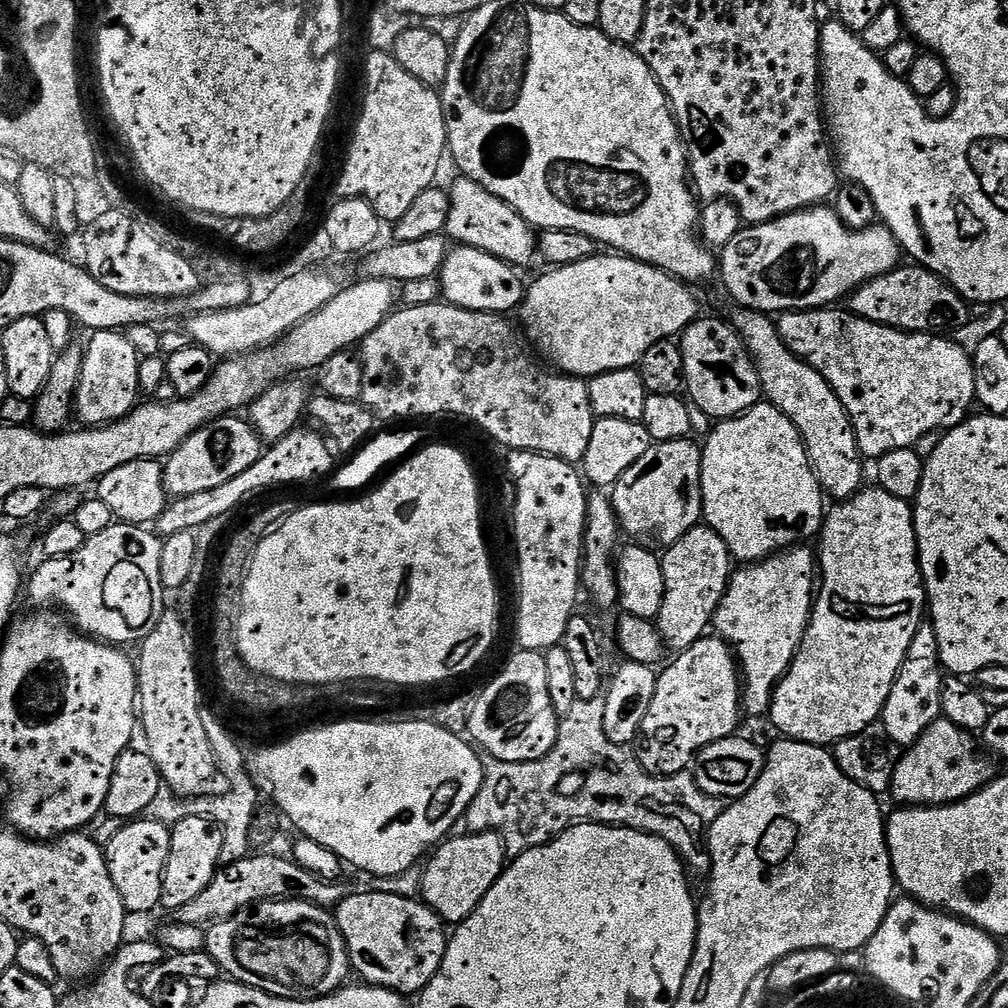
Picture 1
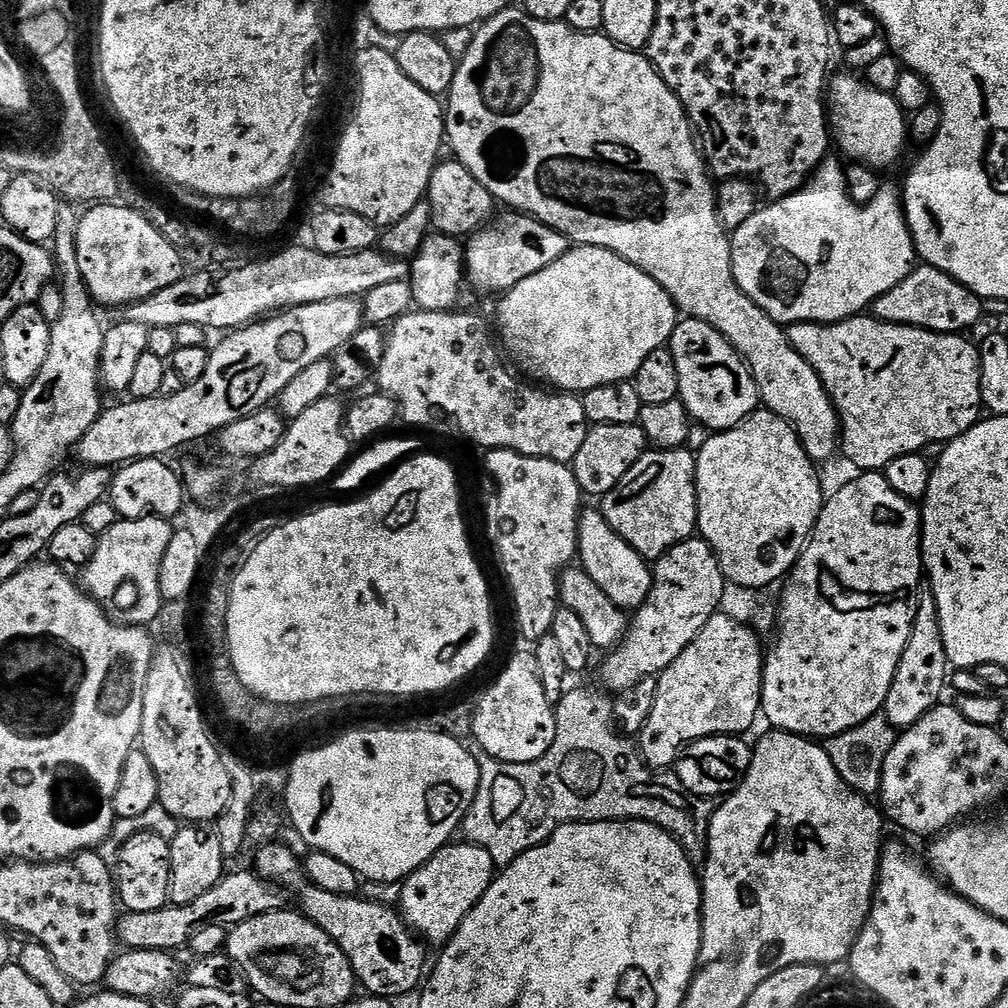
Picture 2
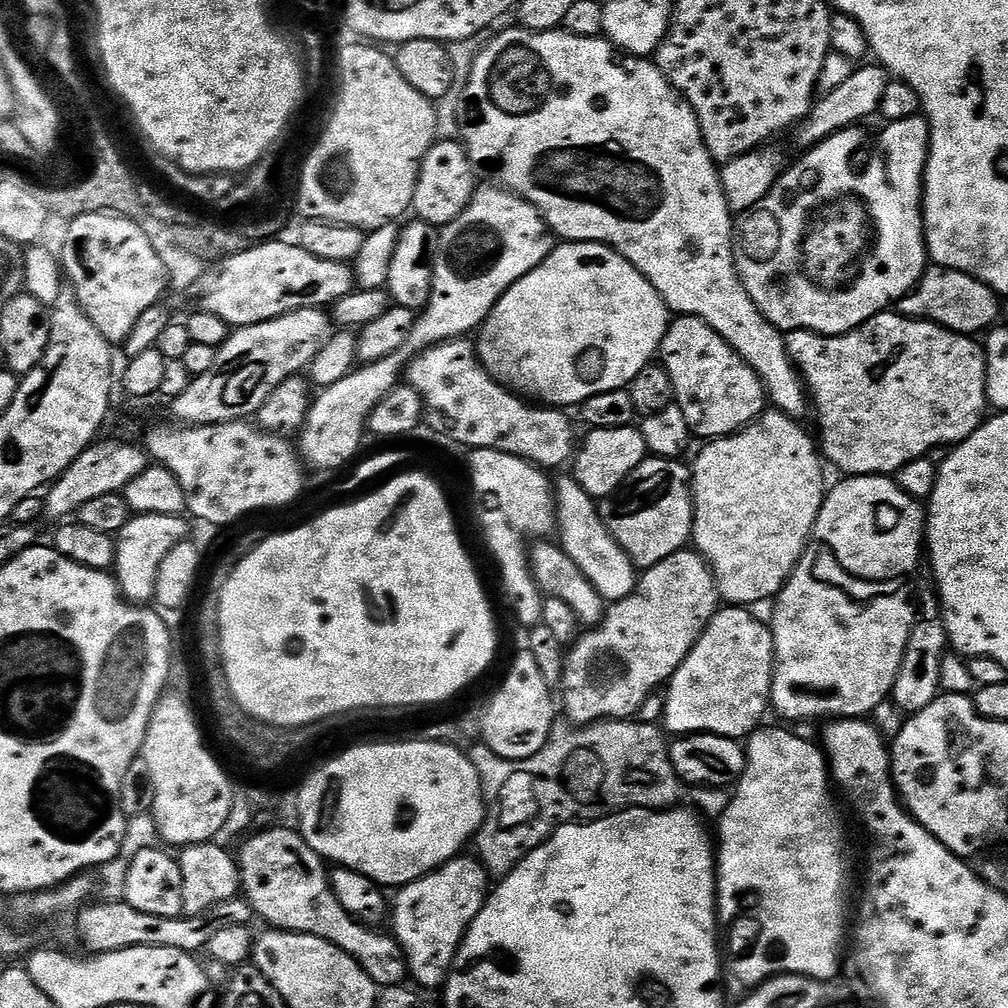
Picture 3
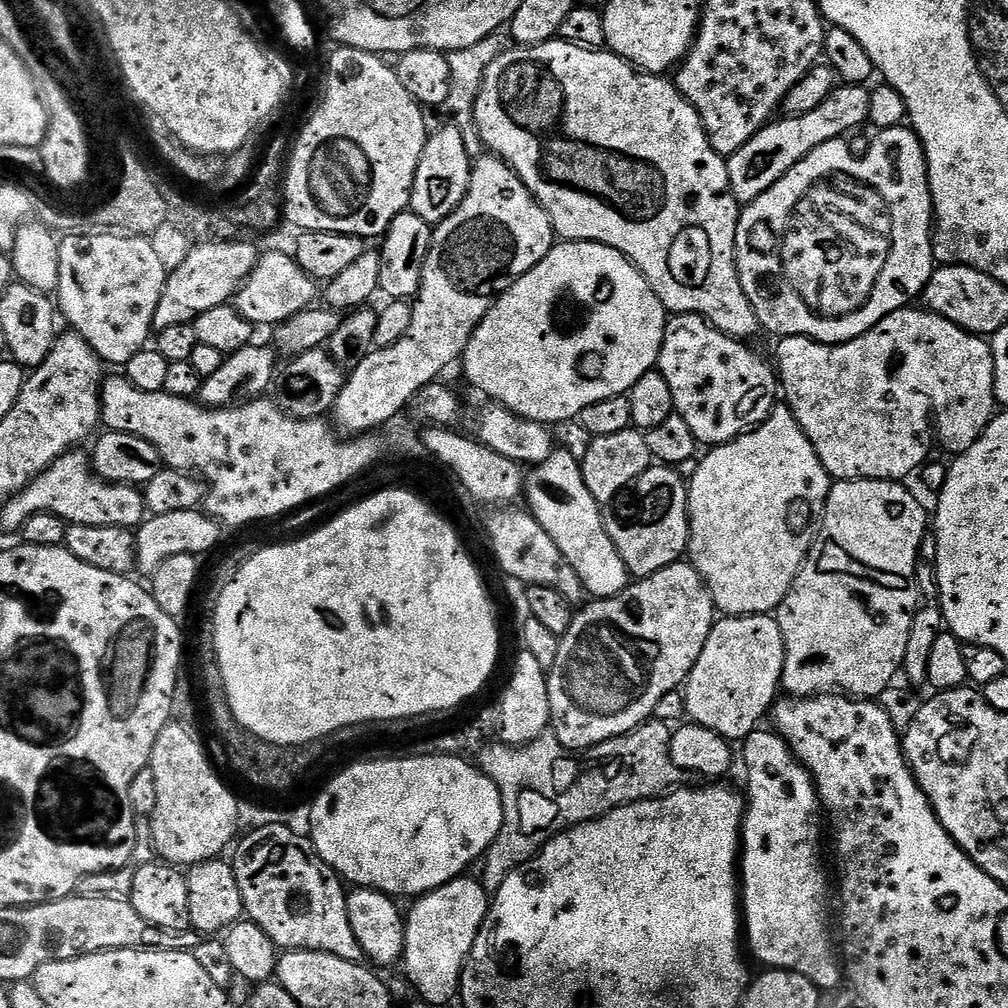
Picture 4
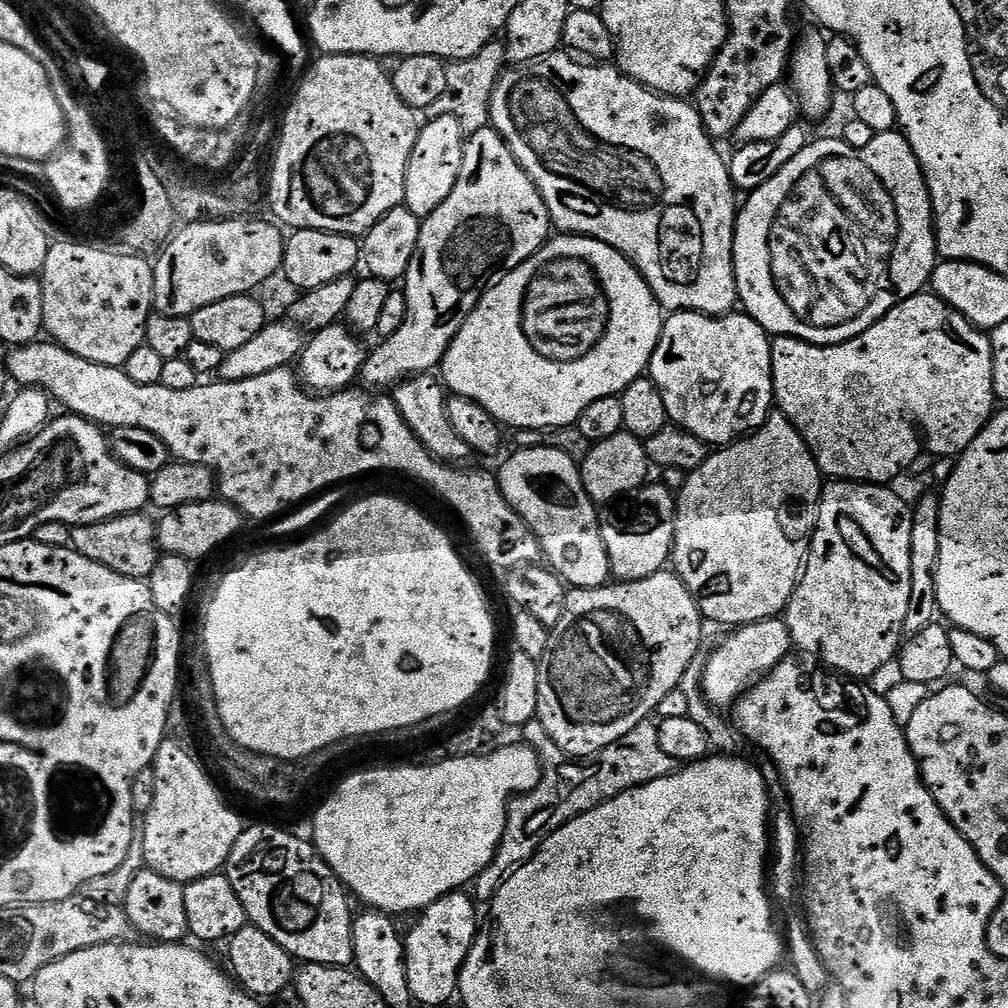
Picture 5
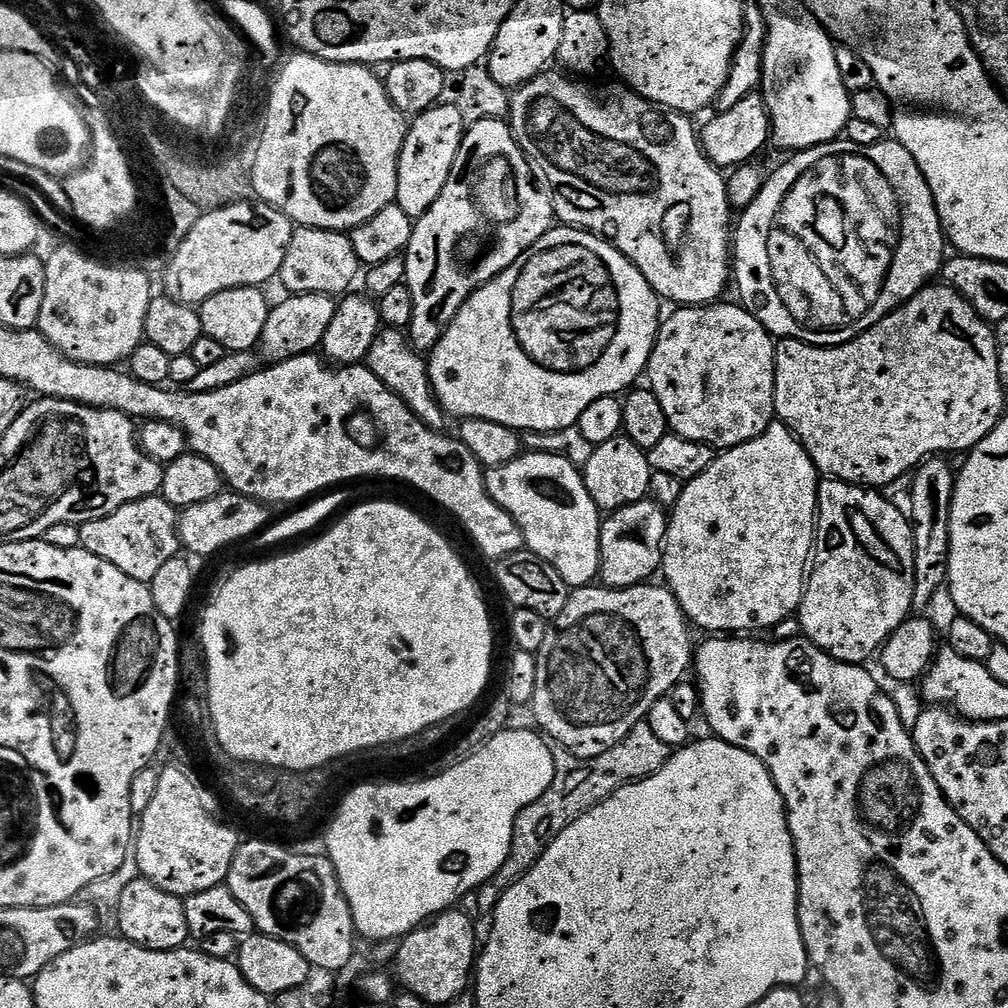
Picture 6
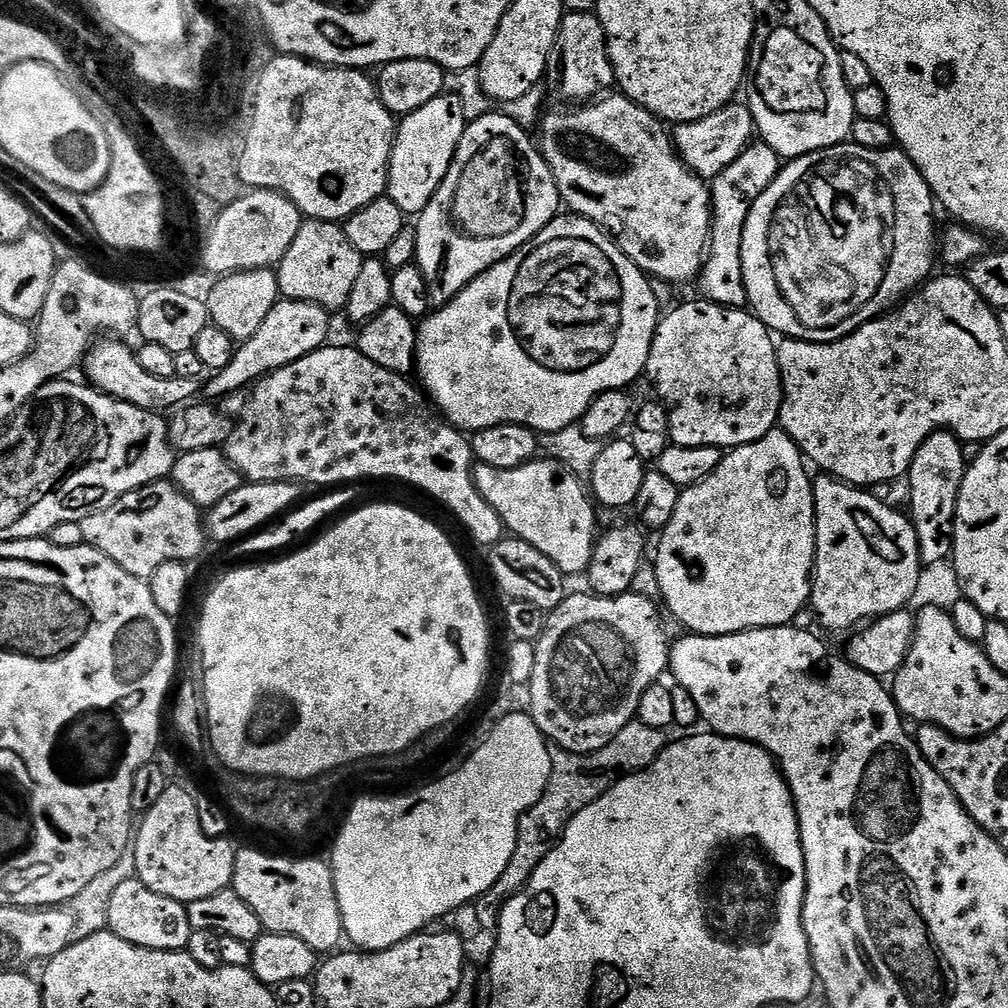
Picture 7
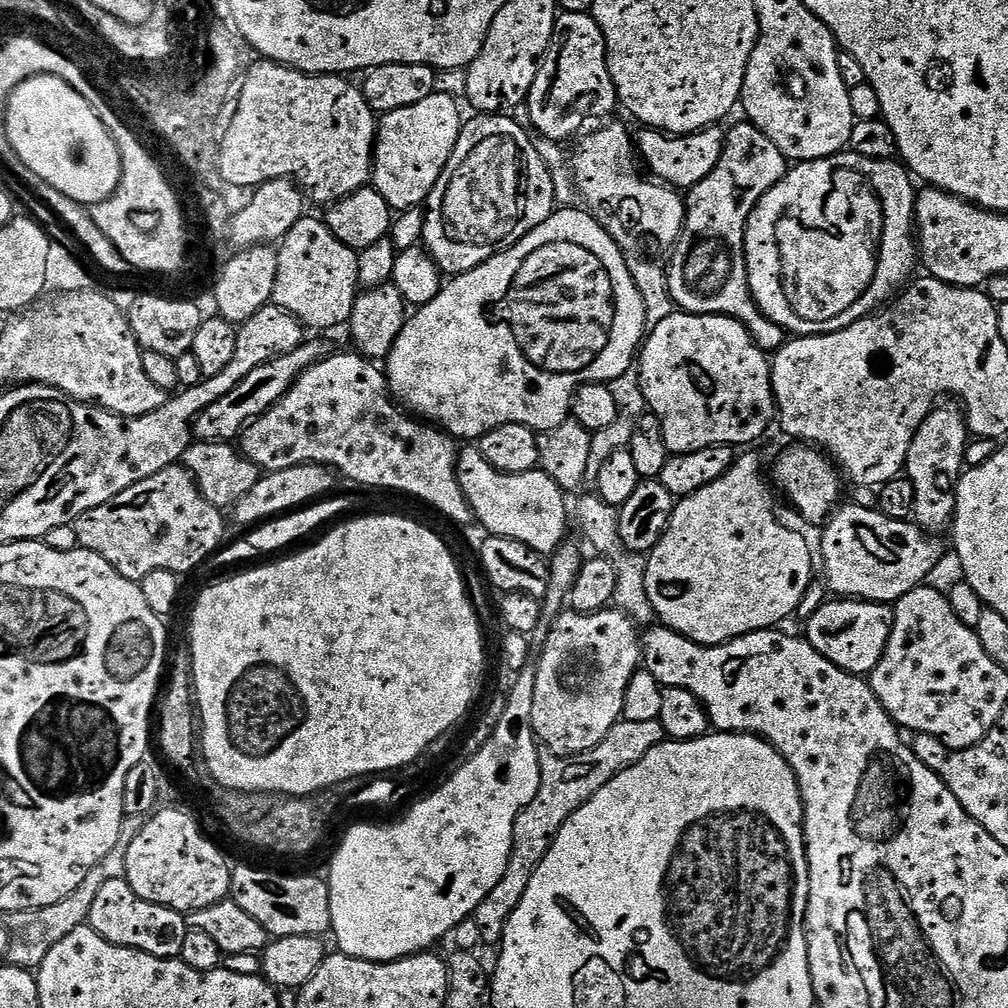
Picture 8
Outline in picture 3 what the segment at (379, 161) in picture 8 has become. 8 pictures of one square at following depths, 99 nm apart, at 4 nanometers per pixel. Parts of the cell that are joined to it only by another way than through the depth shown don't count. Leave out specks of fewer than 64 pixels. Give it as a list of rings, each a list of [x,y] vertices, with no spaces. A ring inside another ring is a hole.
[[[441,139],[432,145],[426,158],[420,164],[420,177],[414,190],[411,211],[419,219],[433,226],[448,224],[472,201],[472,194],[478,187],[474,165],[464,151],[463,143]]]

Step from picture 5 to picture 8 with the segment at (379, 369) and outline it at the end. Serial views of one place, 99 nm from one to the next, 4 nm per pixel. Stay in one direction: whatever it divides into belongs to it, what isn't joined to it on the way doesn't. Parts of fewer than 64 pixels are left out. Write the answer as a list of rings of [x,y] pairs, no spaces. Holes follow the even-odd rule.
[[[480,114],[475,118],[477,120],[469,124],[467,121],[461,127],[454,154],[450,154],[446,170],[442,170],[434,190],[429,194],[424,213],[423,247],[427,248],[441,273],[449,277],[461,276],[491,256],[514,247],[523,236],[530,234],[530,230],[542,226],[542,222],[546,222],[557,207],[550,170],[531,145],[529,129],[508,114]]]

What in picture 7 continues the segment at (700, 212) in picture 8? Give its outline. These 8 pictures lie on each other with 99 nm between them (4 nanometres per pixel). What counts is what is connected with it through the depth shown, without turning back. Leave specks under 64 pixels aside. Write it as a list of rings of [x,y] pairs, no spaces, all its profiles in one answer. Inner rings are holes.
[[[753,142],[735,162],[730,162],[722,174],[711,181],[712,230],[706,249],[706,259],[700,269],[699,295],[724,308],[744,308],[748,302],[742,274],[742,234],[744,223],[758,197],[774,182],[780,173],[782,158],[763,142]]]

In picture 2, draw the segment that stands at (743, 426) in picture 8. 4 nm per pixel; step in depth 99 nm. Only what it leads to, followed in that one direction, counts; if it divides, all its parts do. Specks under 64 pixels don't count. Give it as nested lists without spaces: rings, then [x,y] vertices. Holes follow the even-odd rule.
[[[681,319],[672,332],[670,347],[674,354],[674,366],[678,366],[678,399],[684,403],[689,417],[695,423],[711,428],[713,433],[724,432],[743,424],[744,419],[761,407],[760,391],[754,382],[752,371],[732,349],[732,344],[726,342],[726,338],[718,334],[718,330],[714,330],[714,326],[701,320]]]

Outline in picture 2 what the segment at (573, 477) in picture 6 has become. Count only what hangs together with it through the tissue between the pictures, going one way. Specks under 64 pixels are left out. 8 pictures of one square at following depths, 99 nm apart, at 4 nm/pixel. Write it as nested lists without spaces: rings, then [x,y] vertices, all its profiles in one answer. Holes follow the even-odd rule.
[[[585,507],[580,513],[578,526],[578,560],[586,574],[598,582],[598,590],[610,598],[610,602],[625,610],[635,610],[648,601],[652,589],[652,568],[649,561],[634,550],[606,522],[606,518],[595,507]]]

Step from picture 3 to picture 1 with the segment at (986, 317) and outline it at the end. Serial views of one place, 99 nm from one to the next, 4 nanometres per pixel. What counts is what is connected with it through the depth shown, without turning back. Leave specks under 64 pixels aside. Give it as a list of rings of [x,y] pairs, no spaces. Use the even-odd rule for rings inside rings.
[[[898,266],[884,276],[866,282],[850,297],[850,311],[875,324],[897,328],[900,332],[926,332],[929,334],[956,334],[968,325],[970,304],[955,292],[948,281],[936,276],[928,268]]]

